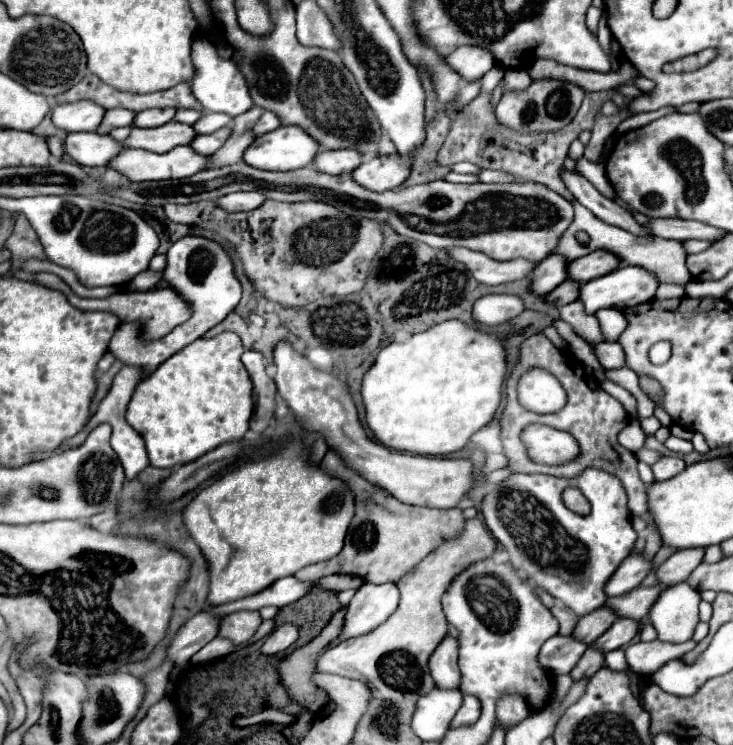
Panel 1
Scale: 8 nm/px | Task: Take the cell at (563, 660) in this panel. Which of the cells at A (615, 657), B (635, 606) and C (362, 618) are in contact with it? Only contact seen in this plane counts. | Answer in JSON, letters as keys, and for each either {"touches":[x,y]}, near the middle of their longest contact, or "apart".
{"A":"apart","B":"apart","C":"apart"}

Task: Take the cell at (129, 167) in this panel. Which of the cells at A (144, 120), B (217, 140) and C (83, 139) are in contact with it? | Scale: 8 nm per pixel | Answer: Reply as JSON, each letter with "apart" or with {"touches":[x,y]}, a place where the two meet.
{"A":"apart","B":{"touches":[199,152]},"C":{"touches":[115,156]}}

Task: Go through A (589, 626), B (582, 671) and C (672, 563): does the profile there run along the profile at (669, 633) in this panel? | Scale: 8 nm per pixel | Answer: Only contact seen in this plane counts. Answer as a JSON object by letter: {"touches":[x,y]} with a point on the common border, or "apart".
{"A":"apart","B":"apart","C":{"touches":[677,583]}}

